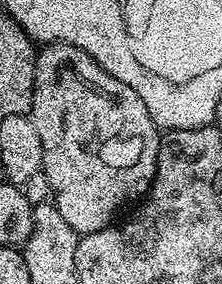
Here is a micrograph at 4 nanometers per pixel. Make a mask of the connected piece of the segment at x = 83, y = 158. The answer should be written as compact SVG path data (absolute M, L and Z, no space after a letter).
M46 43L37 50L30 118L34 129L38 129L39 139L42 140L42 157L44 158L42 175L43 178L48 178L48 187L52 190L51 202L55 203L58 213L62 213L66 225L70 225L70 229L74 229L77 236L89 235L109 226L115 220L112 218L115 217L116 210L119 207L126 206L131 199L137 198L136 200L139 200L148 194L148 186L152 183L152 178L156 172L158 149L162 138L161 132L158 130L155 121L150 117L142 97L138 97L138 93L134 93L134 89L130 89L128 82L123 78L120 79L106 73L106 69L102 69L102 65L98 65L98 61L91 59L82 49L78 49L69 43Z

